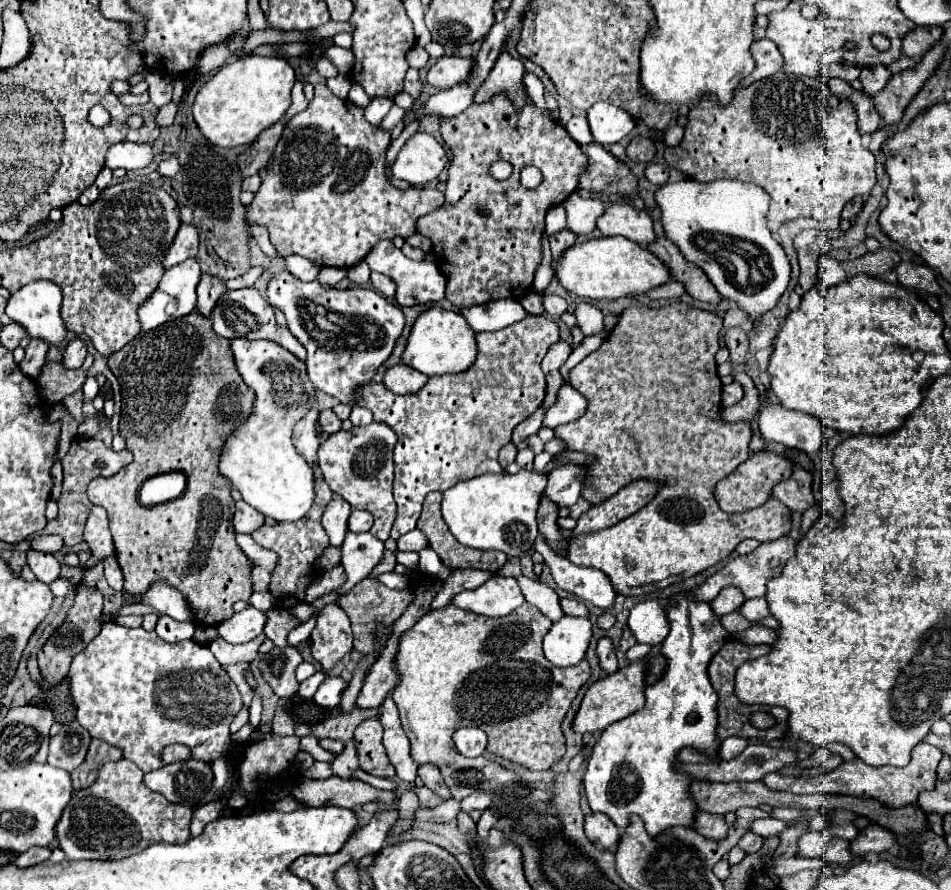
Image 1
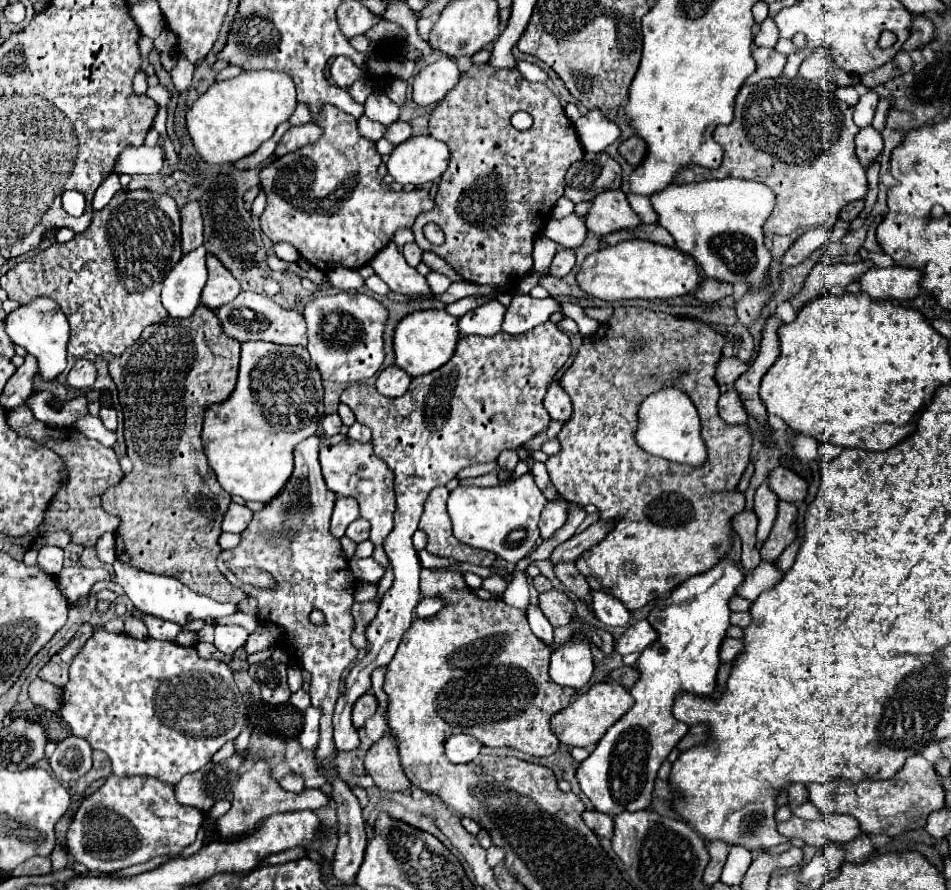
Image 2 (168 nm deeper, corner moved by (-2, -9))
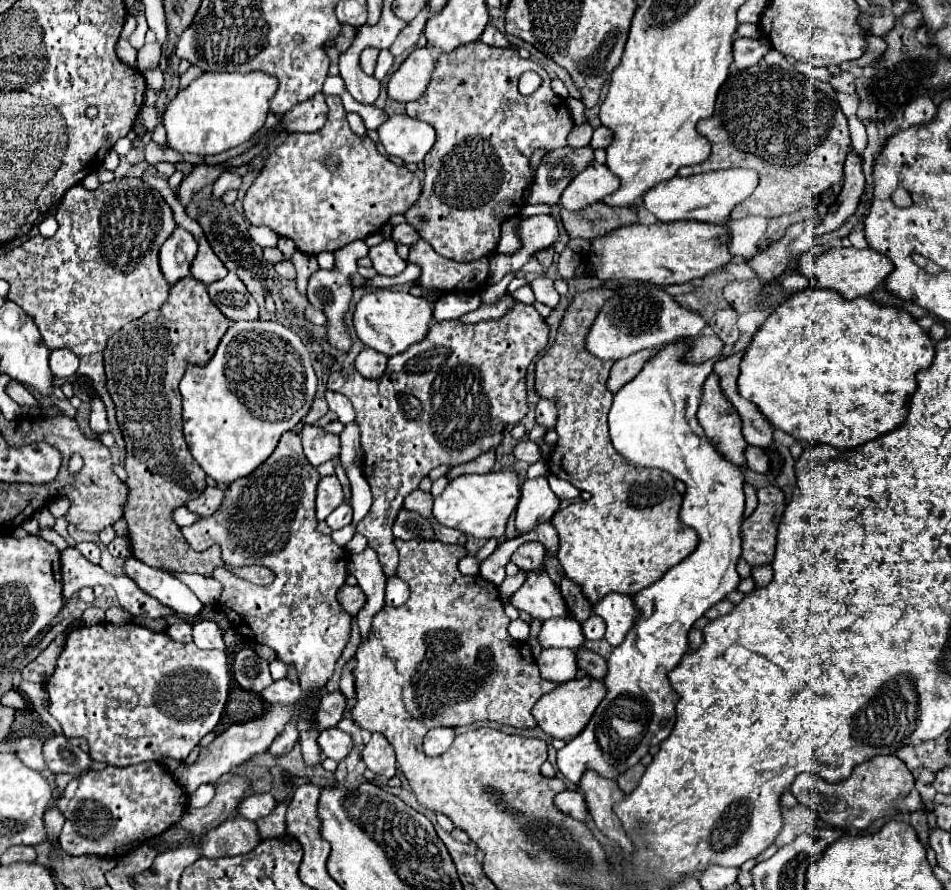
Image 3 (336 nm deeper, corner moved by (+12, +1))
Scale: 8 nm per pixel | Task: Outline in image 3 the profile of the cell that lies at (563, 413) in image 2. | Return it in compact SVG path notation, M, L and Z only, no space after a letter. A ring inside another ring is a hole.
M540 399L536 407L536 423L552 429L556 423L556 405L550 399Z

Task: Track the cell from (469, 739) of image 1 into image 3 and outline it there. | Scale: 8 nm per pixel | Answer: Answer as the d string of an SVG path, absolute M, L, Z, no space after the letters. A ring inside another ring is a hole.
M434 727L434 729L430 729L426 733L426 737L424 737L424 751L426 751L426 755L430 755L430 757L442 755L444 751L450 749L454 737L456 737L456 733L450 727Z

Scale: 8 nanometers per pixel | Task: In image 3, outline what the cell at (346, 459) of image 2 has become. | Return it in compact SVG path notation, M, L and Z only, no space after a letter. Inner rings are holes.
M304 425L302 433L302 447L306 459L318 469L326 461L334 461L340 455L340 437L326 433L318 425Z

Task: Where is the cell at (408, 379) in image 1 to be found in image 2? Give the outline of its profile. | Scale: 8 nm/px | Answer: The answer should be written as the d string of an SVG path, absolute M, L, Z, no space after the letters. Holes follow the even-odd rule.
M390 365L378 375L376 389L378 389L378 393L388 395L388 397L400 397L400 395L406 393L410 381L412 379L408 377L408 373L404 373L404 369L400 369L396 365Z

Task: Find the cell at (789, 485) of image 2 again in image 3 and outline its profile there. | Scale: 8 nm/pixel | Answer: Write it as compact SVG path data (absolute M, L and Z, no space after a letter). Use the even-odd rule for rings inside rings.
M750 445L750 447L746 449L746 461L748 461L748 467L750 467L752 471L756 471L756 473L766 475L768 469L770 469L768 457L766 457L766 453L764 453L760 447L752 447L752 445Z

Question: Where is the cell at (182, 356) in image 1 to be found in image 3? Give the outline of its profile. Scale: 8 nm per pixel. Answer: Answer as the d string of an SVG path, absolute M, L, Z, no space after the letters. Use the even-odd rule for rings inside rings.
M186 277L182 279L182 283L170 287L170 295L160 309L148 311L146 315L130 321L126 327L122 327L122 331L118 331L118 335L110 337L110 343L104 349L106 389L114 401L116 419L126 443L124 469L128 473L128 479L124 483L128 487L128 497L122 517L128 525L130 551L138 561L156 569L212 577L214 567L222 563L218 549L208 549L204 553L194 551L182 537L182 531L174 523L172 513L178 507L184 507L190 499L202 495L202 491L206 489L206 473L190 455L190 449L182 435L182 397L178 391L178 383L186 373L188 363L198 363L204 367L214 357L228 327L230 321L210 301L206 285L198 283L192 277Z

